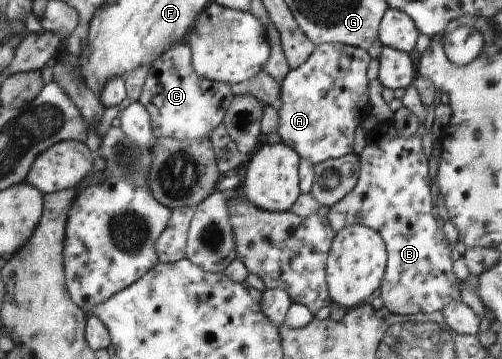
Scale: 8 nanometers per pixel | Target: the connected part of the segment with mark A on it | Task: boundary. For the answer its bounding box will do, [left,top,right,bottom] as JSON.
[277,44,371,165]

